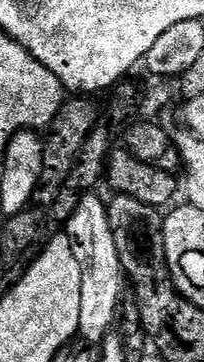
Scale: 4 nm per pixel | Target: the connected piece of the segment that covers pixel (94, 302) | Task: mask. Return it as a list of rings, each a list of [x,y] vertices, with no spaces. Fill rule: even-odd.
[[[96,193],[85,194],[79,200],[79,208],[64,223],[64,233],[71,240],[75,260],[79,260],[81,287],[79,288],[79,328],[80,341],[100,344],[110,337],[112,328],[119,318],[123,305],[121,289],[126,289],[127,279],[121,268],[119,251],[115,249],[115,236],[111,232],[111,220],[107,220],[107,202]]]

